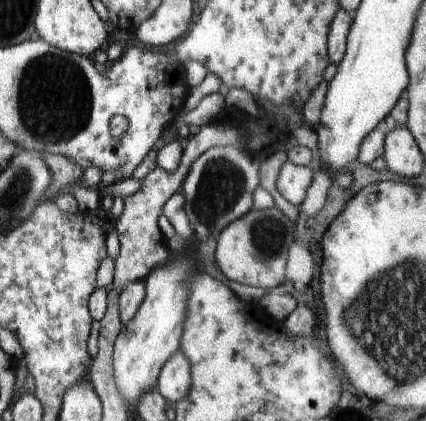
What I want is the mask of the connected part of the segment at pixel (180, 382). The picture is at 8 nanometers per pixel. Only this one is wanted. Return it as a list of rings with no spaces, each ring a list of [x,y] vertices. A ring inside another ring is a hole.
[[[180,350],[174,353],[160,369],[155,384],[170,405],[181,401],[191,387],[191,364],[188,357]]]

